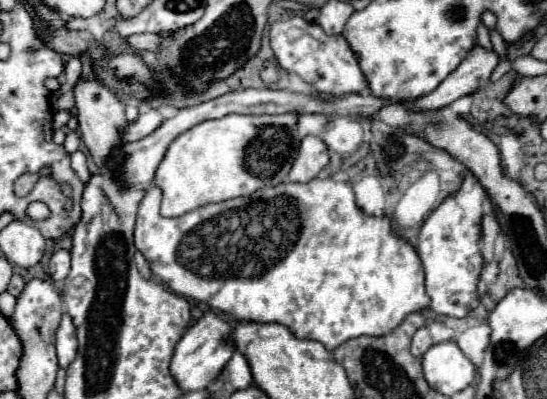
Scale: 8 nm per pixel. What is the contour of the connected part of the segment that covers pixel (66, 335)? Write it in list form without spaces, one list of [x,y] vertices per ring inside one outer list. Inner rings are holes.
[[[62,315],[62,323],[56,331],[56,351],[58,351],[58,363],[60,367],[68,367],[76,355],[78,355],[78,339],[76,339],[76,327],[70,319],[70,315]]]

